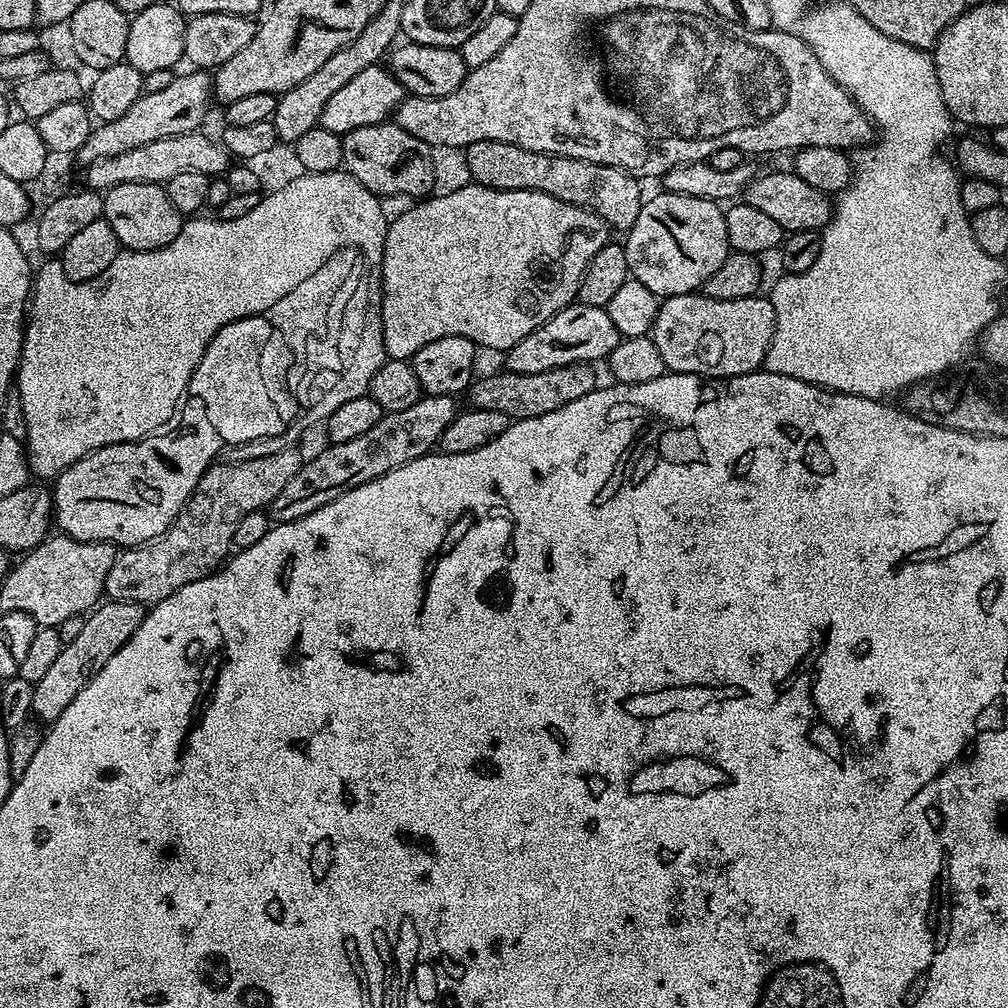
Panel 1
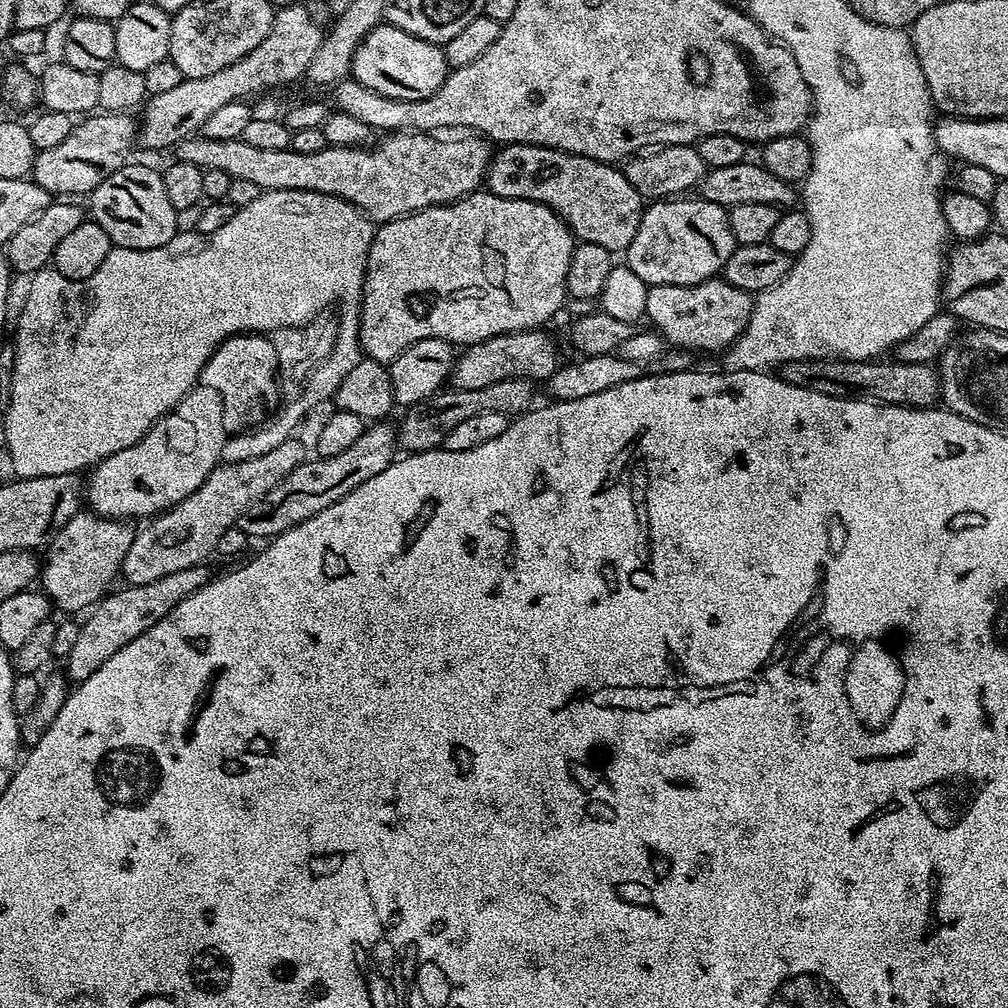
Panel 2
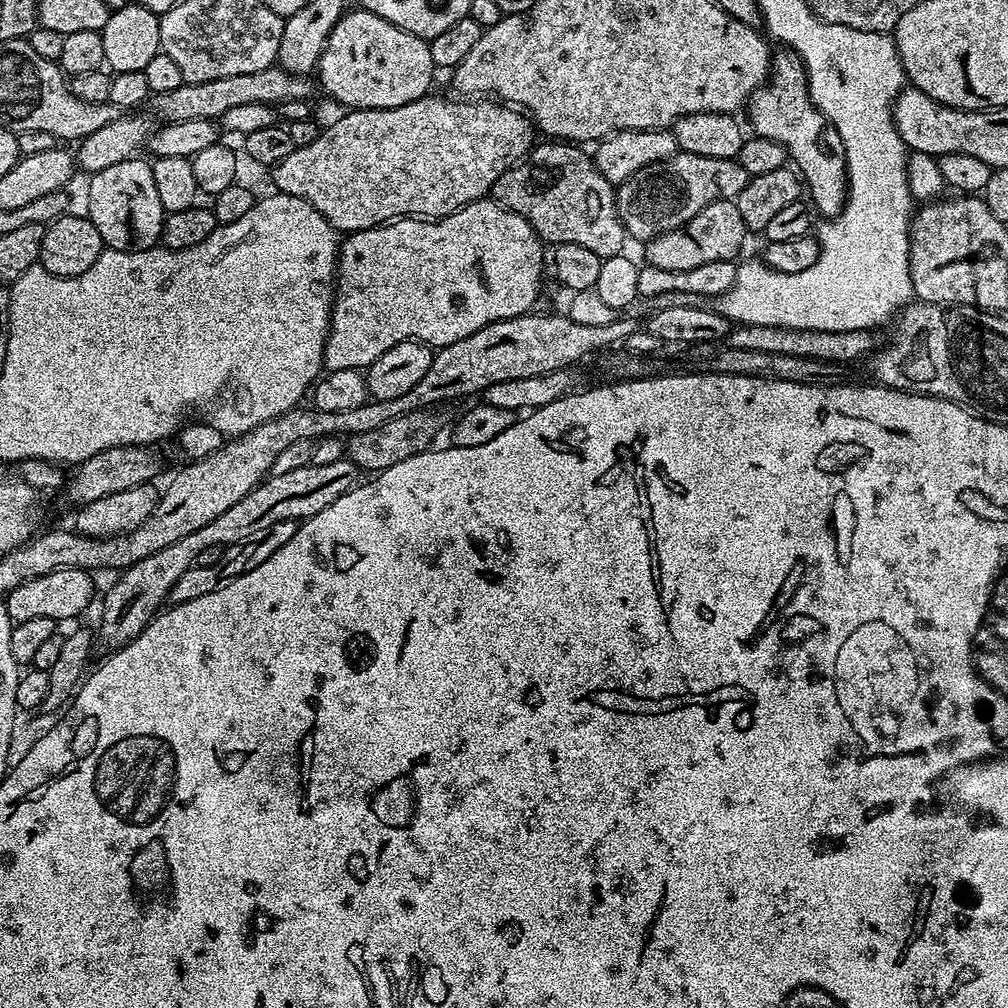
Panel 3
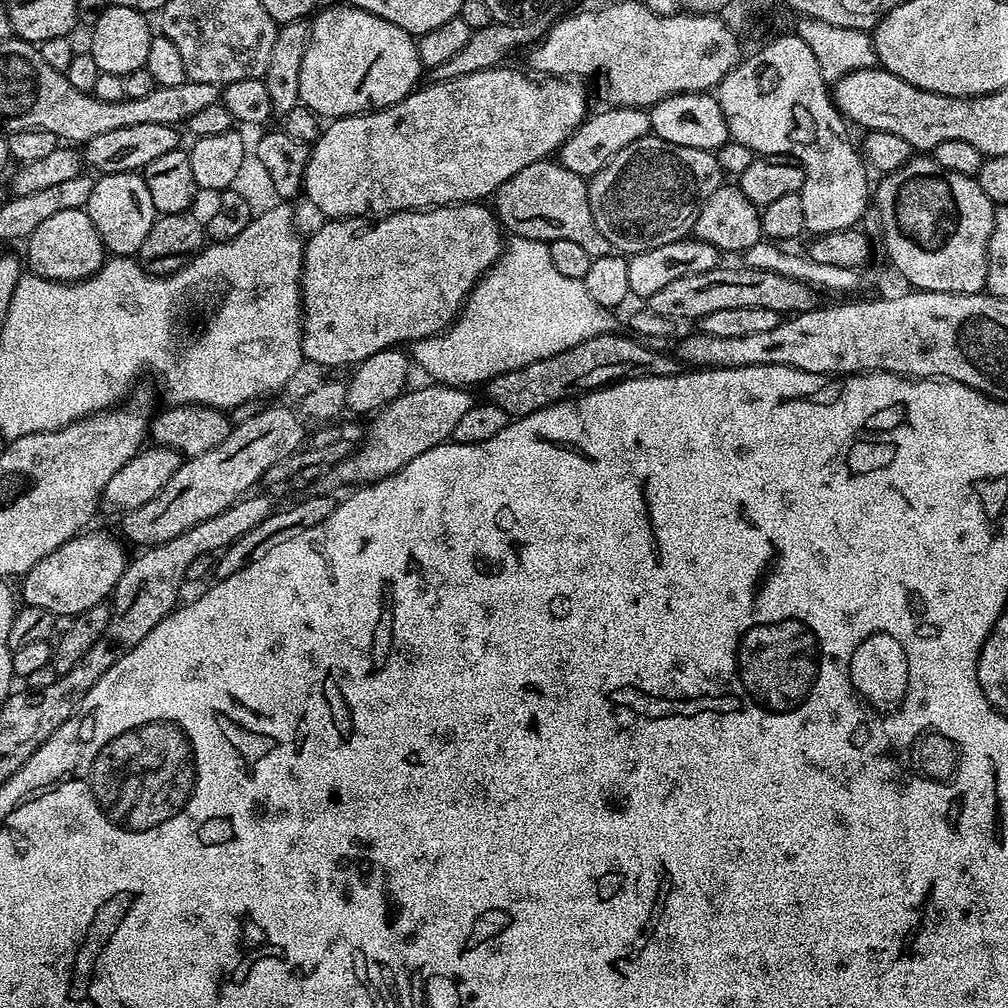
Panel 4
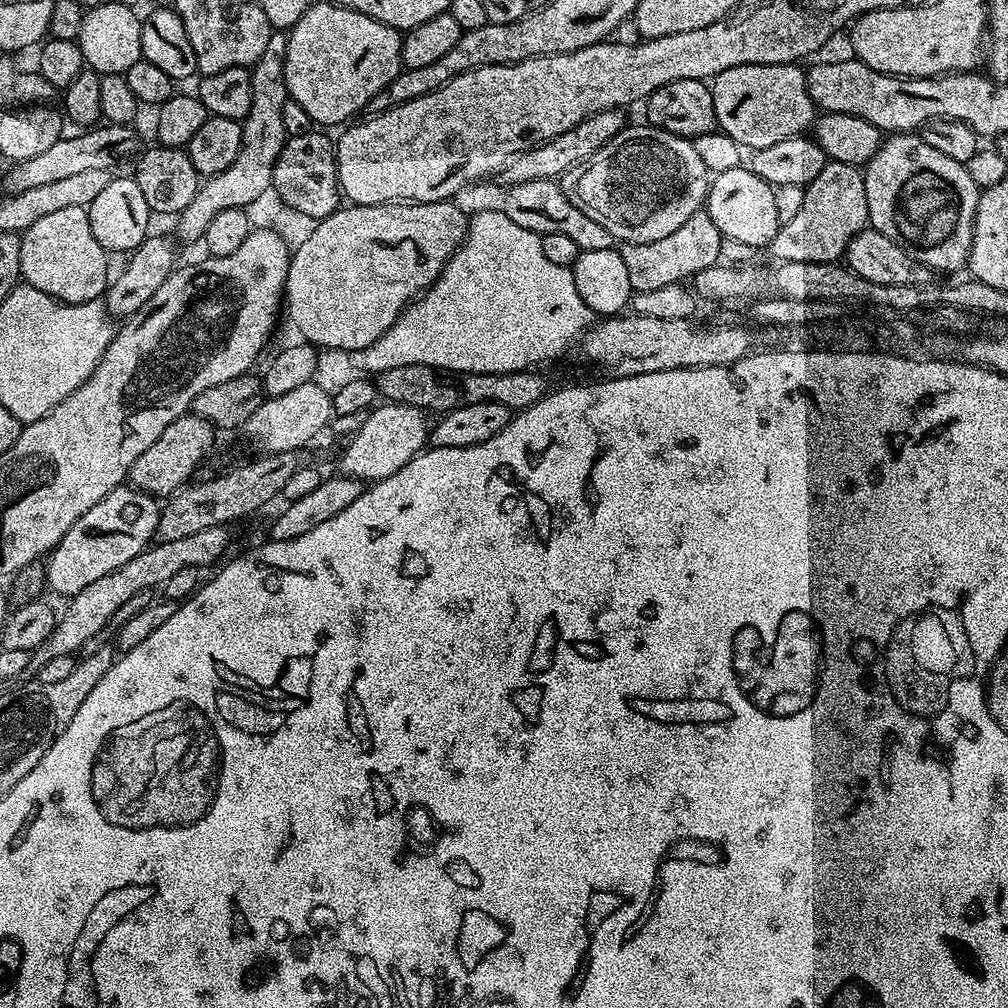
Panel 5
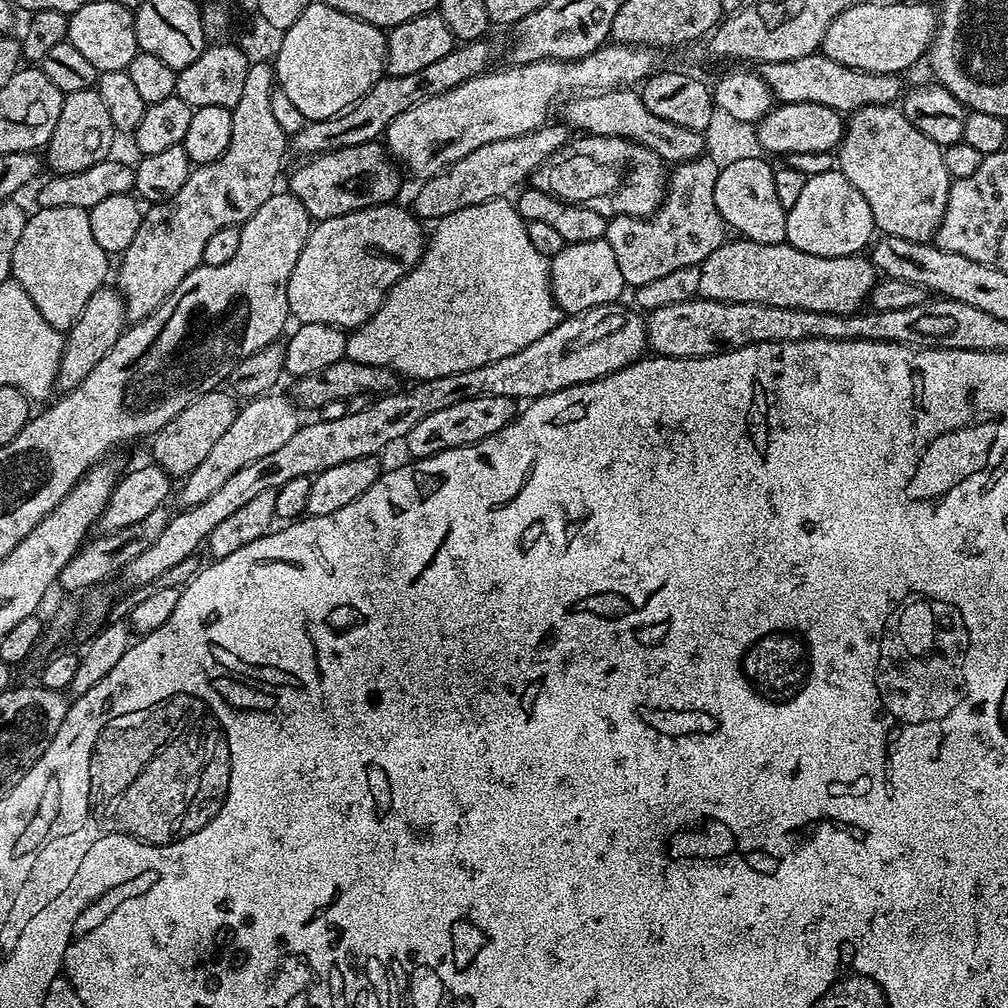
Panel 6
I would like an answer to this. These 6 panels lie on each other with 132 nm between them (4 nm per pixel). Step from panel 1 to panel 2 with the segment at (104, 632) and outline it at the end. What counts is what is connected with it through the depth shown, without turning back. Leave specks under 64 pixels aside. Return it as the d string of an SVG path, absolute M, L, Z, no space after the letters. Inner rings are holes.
M204 564L190 566L186 570L166 574L166 578L154 578L154 582L124 586L121 592L109 591L108 595L83 617L85 620L80 624L74 650L70 650L66 658L68 680L79 682L90 678L90 674L94 674L94 670L98 670L106 662L106 658L114 658L114 654L118 654L118 650L122 650L126 642L134 642L138 634L162 622L162 618L166 618L170 610L178 606L178 602L190 598L190 594L208 583L210 573L206 569Z

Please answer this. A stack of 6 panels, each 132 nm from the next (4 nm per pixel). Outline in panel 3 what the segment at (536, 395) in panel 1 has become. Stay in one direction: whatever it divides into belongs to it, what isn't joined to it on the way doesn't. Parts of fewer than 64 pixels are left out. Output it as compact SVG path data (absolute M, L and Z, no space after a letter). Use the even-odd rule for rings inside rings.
M444 406L435 408L419 408L410 414L402 414L398 418L390 418L390 422L384 423L382 426L377 426L374 430L366 430L366 434L354 434L348 436L346 440L346 456L356 465L357 469L368 471L368 474L375 474L386 470L390 466L394 466L398 462L406 462L406 458L414 458L414 454L419 452L427 452L437 443L436 435L440 431L447 429L450 424L450 416L448 420L449 409Z

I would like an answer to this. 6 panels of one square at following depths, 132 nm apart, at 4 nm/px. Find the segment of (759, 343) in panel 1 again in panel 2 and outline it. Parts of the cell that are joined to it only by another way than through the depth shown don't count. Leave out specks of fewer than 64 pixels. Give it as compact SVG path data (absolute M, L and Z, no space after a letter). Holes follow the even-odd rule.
M722 278L698 282L694 286L651 285L646 294L647 323L664 337L669 345L699 352L723 353L746 330L754 303L753 293L738 290Z

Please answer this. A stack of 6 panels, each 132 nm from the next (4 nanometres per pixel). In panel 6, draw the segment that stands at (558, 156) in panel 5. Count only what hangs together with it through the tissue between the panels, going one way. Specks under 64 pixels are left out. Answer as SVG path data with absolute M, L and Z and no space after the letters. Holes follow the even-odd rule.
M549 122L536 132L518 134L514 138L502 138L498 142L486 142L478 146L478 150L466 154L466 158L458 158L458 162L454 162L444 172L423 181L412 204L410 203L411 211L415 212L421 221L435 222L446 218L446 214L466 210L466 206L478 206L478 202L507 197L511 188L519 189L536 173L538 166L546 162L546 158L550 158L555 152L562 150L562 146L568 144L569 127L565 123L559 123Z

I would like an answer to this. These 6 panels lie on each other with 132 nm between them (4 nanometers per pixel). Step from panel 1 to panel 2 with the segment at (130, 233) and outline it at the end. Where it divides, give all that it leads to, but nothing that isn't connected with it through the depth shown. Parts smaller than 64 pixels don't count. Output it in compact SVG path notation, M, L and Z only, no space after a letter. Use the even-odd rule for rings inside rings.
M129 162L123 168L114 170L110 178L103 180L90 193L90 200L91 219L98 226L102 226L102 230L106 230L106 234L117 248L150 250L166 246L166 242L170 242L170 238L177 234L178 213L166 195L163 175L144 164Z

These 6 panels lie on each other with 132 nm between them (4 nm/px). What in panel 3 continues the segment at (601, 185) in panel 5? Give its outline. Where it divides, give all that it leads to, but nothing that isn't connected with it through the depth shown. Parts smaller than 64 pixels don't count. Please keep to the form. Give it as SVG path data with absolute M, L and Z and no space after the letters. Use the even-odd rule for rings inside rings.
M677 151L670 158L660 160L656 164L646 166L640 172L635 172L629 180L616 188L616 212L625 233L641 242L647 242L656 236L666 234L670 230L678 230L694 214L698 214L706 206L710 206L715 200L731 200L738 194L742 194L742 186L750 177L746 170L736 160L723 160L722 158L702 158L698 154Z

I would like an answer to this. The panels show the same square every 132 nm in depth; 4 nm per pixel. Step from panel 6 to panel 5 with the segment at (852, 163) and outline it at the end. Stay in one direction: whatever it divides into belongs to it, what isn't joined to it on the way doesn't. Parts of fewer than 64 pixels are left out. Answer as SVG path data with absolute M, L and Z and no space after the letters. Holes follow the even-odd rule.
M898 132L889 135L881 143L880 149L863 165L862 171L866 186L868 224L871 227L886 234L886 238L902 246L910 258L932 269L933 273L956 272L967 265L976 207L982 191L974 178L970 178L967 164L954 162L954 158L934 150L934 146L929 146L919 134Z

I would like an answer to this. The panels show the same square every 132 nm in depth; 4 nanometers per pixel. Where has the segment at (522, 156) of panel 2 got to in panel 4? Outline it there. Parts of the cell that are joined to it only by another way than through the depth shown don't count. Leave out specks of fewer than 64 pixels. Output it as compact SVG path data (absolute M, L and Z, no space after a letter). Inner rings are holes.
M555 159L539 160L526 166L526 170L518 170L514 178L502 182L494 194L495 200L496 218L507 231L509 228L512 236L545 242L567 238L569 242L583 246L586 254L594 258L609 255L613 251L612 244L606 242L602 230L594 226L587 179L574 174L574 170L566 170L566 166Z

